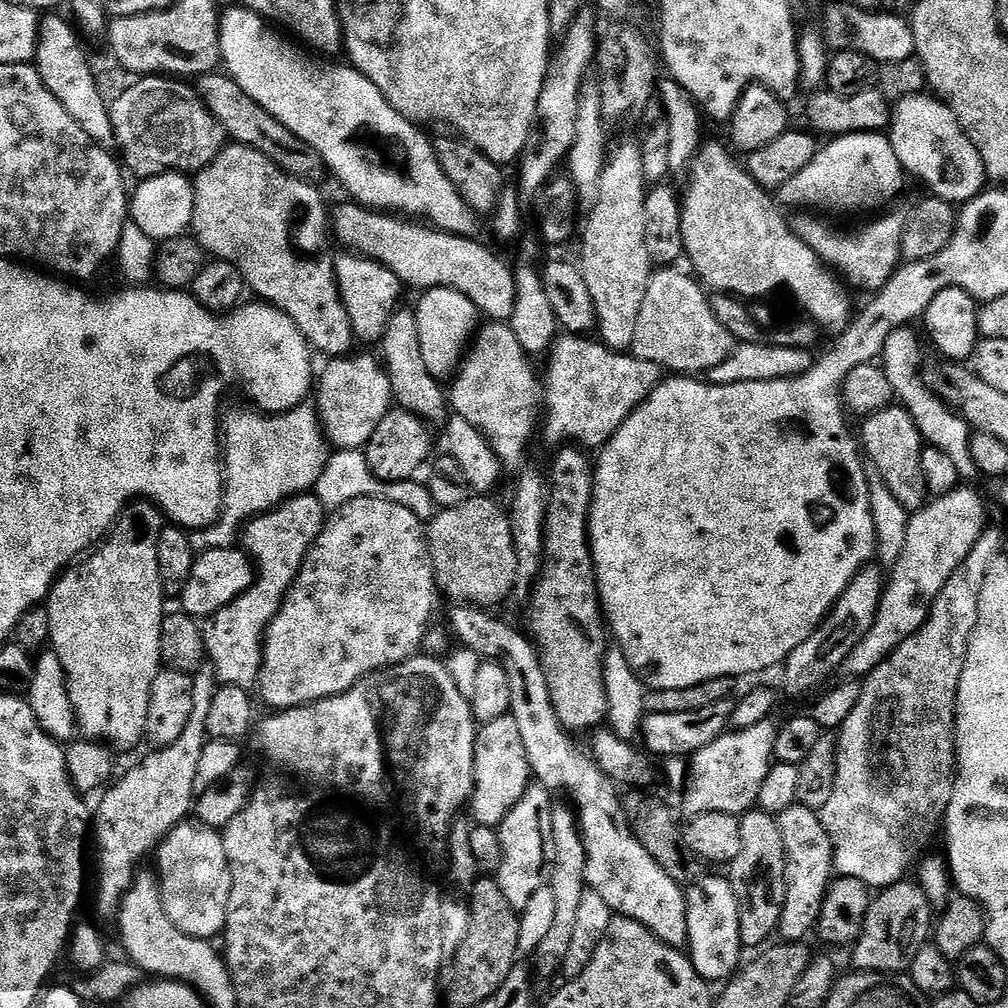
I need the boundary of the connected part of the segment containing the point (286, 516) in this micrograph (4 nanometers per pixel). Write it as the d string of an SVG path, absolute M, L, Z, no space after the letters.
M311 491L290 496L267 512L253 515L243 525L243 551L254 561L256 580L241 596L207 617L203 625L207 659L221 685L236 684L251 689L259 683L264 659L264 635L280 612L286 594L294 586L308 557L308 551L322 534L326 510Z

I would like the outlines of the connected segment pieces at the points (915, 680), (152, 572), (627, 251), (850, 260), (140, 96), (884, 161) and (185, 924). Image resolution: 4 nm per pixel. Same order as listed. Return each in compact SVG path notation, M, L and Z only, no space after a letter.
M985 527L978 542L974 542L974 550L970 550L970 554L966 554L966 562L962 562L962 566L958 566L958 570L954 570L954 574L950 574L950 582L946 582L946 586L942 586L942 594L938 594L932 607L932 613L928 615L922 627L910 638L906 638L906 642L902 642L902 646L898 646L872 673L863 678L860 684L858 706L854 706L854 710L850 710L850 718L846 718L846 722L841 724L838 729L834 794L830 794L830 802L826 802L826 806L819 809L820 821L822 826L826 826L826 834L830 834L836 872L846 878L858 878L858 882L866 882L869 889L883 890L890 887L891 884L897 884L899 880L905 879L911 868L913 871L918 857L929 851L927 848L931 846L936 832L938 836L944 823L944 816L948 813L950 798L954 794L954 786L956 785L956 695L966 662L968 643L972 637L974 626L978 622L978 602L982 598L982 582L986 582L986 570L990 570L990 562L997 560L1005 551L1004 540L1000 537L999 530L992 527Z
M133 503L130 510L116 521L110 538L105 539L87 559L77 563L74 570L61 575L46 601L50 616L50 648L65 667L77 725L83 726L82 732L84 730L83 735L87 739L106 744L113 750L136 748L140 740L142 744L148 730L146 718L154 678L162 670L160 639L166 615L166 597L158 570L158 538L165 527L165 517L155 504Z
M628 140L607 153L607 163L601 172L600 196L587 213L588 225L583 225L584 245L580 248L578 267L586 278L590 298L594 298L596 328L599 339L613 350L631 349L634 342L634 329L638 326L638 313L642 311L642 301L652 280L654 265L646 250L646 198L650 187L643 170L644 149L639 143Z
M885 211L869 219L872 220L869 224L864 224L861 228L854 229L853 232L831 228L824 221L827 219L816 214L797 215L800 217L797 220L793 219L791 226L796 236L802 238L802 242L806 242L806 246L810 246L810 250L814 250L814 254L819 256L829 269L837 273L842 272L852 283L865 288L868 294L875 294L886 286L886 282L890 282L890 278L900 267L904 255L906 216L892 211Z
M163 75L137 79L110 104L115 147L124 151L122 164L136 178L163 172L195 174L211 164L226 147L226 133L191 83Z
M859 132L829 139L825 144L828 145L825 148L823 145L805 168L798 170L798 174L794 174L790 182L778 189L779 203L785 209L815 210L820 214L876 214L887 209L891 205L888 203L903 190L906 173L898 162L898 154L894 154L894 146L887 135L879 132Z
M185 820L160 844L157 858L162 900L172 923L189 937L215 939L228 920L233 886L223 835L217 829Z

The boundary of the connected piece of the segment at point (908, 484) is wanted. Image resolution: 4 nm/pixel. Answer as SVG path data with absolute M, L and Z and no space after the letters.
M889 406L873 416L863 417L864 424L858 428L858 440L862 452L874 466L878 466L878 474L882 474L882 482L890 486L890 494L902 502L908 513L923 508L930 499L926 486L926 474L922 474L922 454L926 447L918 426L914 426L914 418L903 406Z

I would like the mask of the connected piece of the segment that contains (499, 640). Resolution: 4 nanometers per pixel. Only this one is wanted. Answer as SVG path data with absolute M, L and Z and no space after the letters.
M456 606L453 609L448 616L449 622L452 623L451 635L455 639L457 636L461 640L459 643L469 648L475 656L485 660L497 660L510 677L510 706L512 707L510 714L514 722L518 722L522 742L526 746L526 758L530 758L533 777L553 794L559 794L560 791L568 792L567 799L575 807L580 822L580 833L586 846L588 888L594 894L599 894L616 916L637 920L642 926L649 928L662 943L677 950L683 949L688 942L688 897L685 889L677 880L670 878L670 874L666 874L666 870L658 866L654 858L650 858L646 846L642 846L640 839L632 834L628 815L624 812L621 793L616 793L619 792L617 785L613 784L609 776L596 765L595 760L587 755L580 756L579 750L572 745L573 737L560 725L560 719L552 705L548 689L550 678L544 672L544 662L535 643L527 635L524 637L514 625L492 616L496 614L491 611L471 606Z

